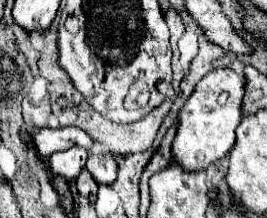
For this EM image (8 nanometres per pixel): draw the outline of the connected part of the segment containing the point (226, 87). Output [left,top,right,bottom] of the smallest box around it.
[173,68,245,170]

